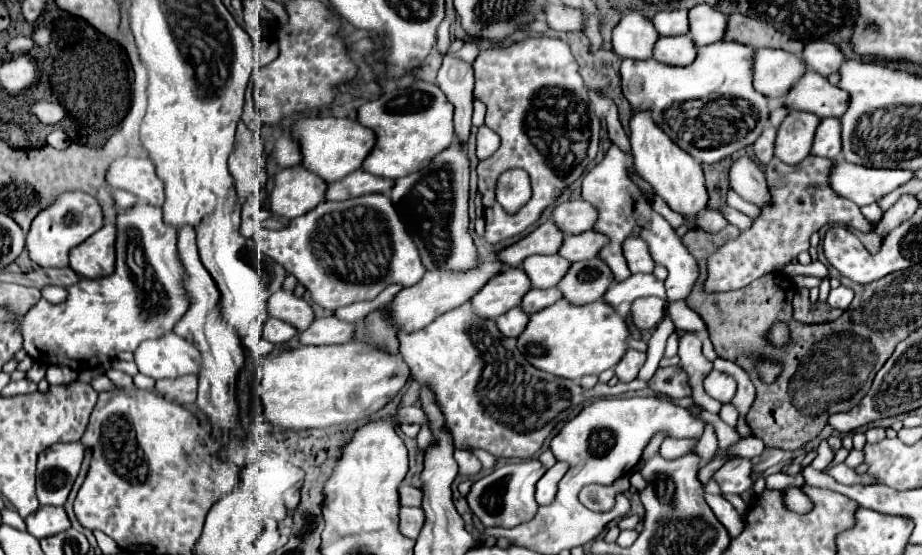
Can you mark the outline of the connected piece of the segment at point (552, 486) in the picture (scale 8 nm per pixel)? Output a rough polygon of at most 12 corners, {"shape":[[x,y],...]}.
{"shape":[[556,463],[536,483],[538,505],[554,501],[566,463]]}

